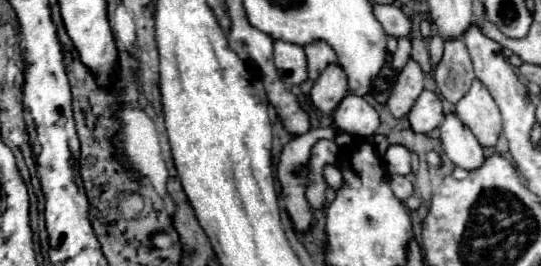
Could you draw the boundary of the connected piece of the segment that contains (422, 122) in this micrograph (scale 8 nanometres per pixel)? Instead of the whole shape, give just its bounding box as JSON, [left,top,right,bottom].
[407,90,443,134]

